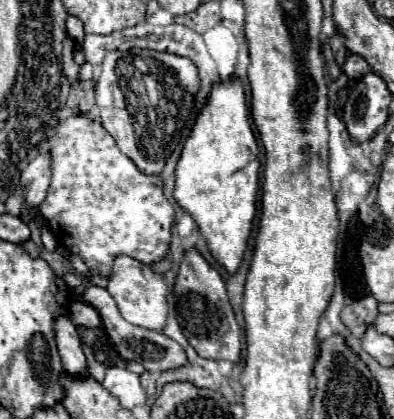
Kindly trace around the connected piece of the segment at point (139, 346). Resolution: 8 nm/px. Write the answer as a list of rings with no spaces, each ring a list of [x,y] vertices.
[[[88,286],[86,292],[84,292],[84,300],[88,304],[92,304],[102,322],[104,322],[104,328],[108,332],[108,336],[112,338],[112,342],[116,344],[116,350],[120,352],[120,356],[124,360],[138,360],[148,372],[166,372],[166,370],[176,370],[180,366],[188,366],[188,358],[184,354],[184,348],[174,342],[172,338],[168,338],[166,334],[162,332],[156,332],[156,330],[148,330],[148,328],[140,328],[140,326],[134,326],[130,322],[126,322],[114,302],[114,298],[108,294],[106,288],[100,288],[100,286]]]

